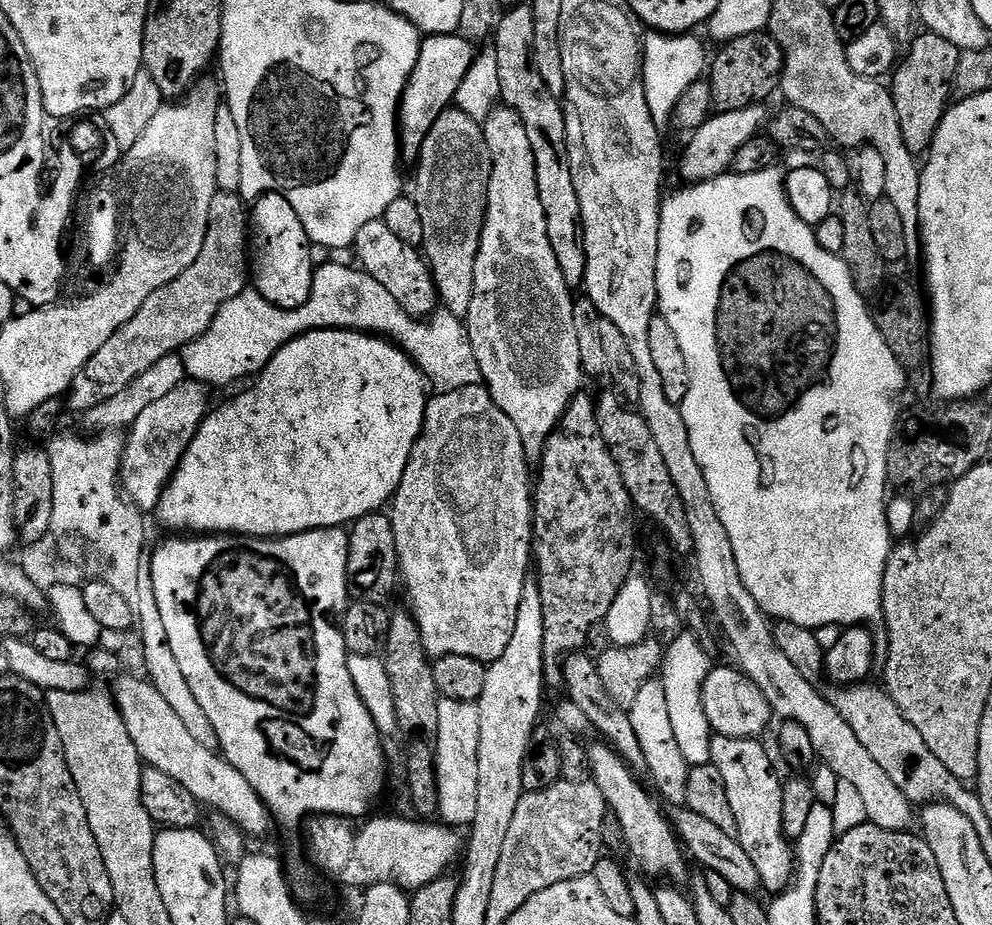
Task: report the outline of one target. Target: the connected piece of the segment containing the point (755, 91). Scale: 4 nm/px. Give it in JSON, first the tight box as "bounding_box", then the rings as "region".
{"bounding_box":[710,31,784,112],"region":[[[767,31],[729,40],[721,48],[724,49],[710,60],[710,83],[714,94],[712,106],[716,112],[755,108],[780,92],[780,80],[784,77],[784,51]]]}

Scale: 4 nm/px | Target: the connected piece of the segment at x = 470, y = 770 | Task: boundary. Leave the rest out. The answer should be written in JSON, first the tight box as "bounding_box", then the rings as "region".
{"bounding_box":[436,699,478,826],"region":[[[441,699],[438,706],[436,781],[439,819],[449,826],[471,825],[478,806],[478,710],[470,702]]]}

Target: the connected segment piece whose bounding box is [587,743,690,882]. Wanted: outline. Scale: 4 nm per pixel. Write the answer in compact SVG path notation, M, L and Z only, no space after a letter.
M608 744L587 745L590 778L594 781L601 794L605 796L607 811L613 812L622 822L622 834L628 847L627 855L633 856L640 863L644 872L652 876L665 876L665 881L687 881L690 876L689 861L686 859L685 849L674 831L669 817L652 801L653 793L639 784L637 773L633 772L628 764Z

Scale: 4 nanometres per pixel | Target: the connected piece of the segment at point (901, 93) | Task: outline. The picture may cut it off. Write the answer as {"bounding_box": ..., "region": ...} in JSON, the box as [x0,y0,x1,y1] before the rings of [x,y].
{"bounding_box":[890,30,961,154],"region":[[[927,30],[921,33],[907,45],[908,53],[905,56],[903,53],[890,76],[894,110],[898,110],[898,126],[902,126],[902,138],[914,154],[927,153],[938,134],[944,113],[954,96],[961,54],[954,42],[946,42],[946,38],[938,38],[938,34]]]}

